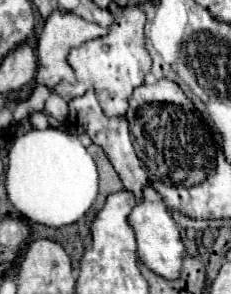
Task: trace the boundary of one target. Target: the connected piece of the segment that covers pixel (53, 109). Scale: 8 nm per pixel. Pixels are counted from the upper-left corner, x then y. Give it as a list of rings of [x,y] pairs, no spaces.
[[[51,92],[51,96],[45,102],[45,110],[43,112],[49,114],[49,116],[53,116],[53,118],[57,118],[59,122],[65,122],[67,114],[69,114],[69,106],[67,106],[67,102],[61,96],[57,96],[55,92]]]

